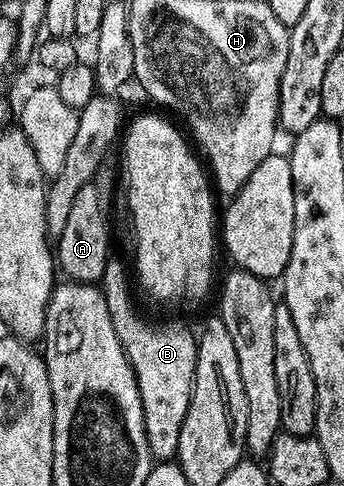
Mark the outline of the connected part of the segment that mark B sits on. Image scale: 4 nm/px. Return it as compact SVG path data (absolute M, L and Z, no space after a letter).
M111 258L100 281L104 302L108 302L108 316L124 346L124 354L136 374L136 386L140 386L140 402L144 406L144 430L148 438L151 457L166 462L178 455L180 426L188 414L188 406L194 389L198 341L195 333L182 324L149 324L138 313L130 297L130 284L126 281L126 268Z

